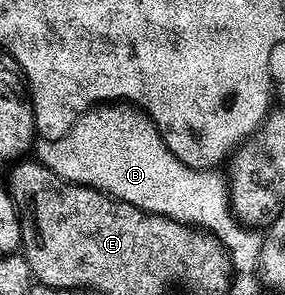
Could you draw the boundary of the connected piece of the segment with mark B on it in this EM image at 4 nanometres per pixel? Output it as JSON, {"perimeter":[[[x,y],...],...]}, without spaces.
{"perimeter":[[[103,102],[89,108],[71,126],[68,134],[64,134],[64,138],[42,140],[37,145],[37,152],[37,163],[68,182],[82,184],[85,188],[95,188],[97,192],[105,192],[116,200],[128,202],[140,210],[154,213],[155,216],[167,216],[213,232],[230,253],[235,273],[253,273],[257,269],[262,249],[262,236],[257,231],[239,224],[234,213],[230,211],[230,195],[223,173],[218,170],[193,168],[180,162],[180,158],[176,158],[176,154],[168,150],[164,138],[158,133],[158,127],[141,108],[129,102]]]}

